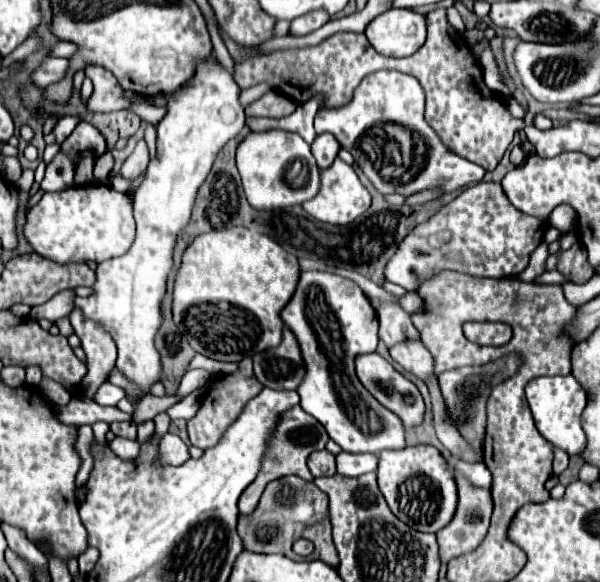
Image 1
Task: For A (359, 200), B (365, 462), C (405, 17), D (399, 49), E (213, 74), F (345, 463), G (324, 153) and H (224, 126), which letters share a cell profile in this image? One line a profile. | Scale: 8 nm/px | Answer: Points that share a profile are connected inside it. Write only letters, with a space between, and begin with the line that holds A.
A
B F
C D
E H
G

